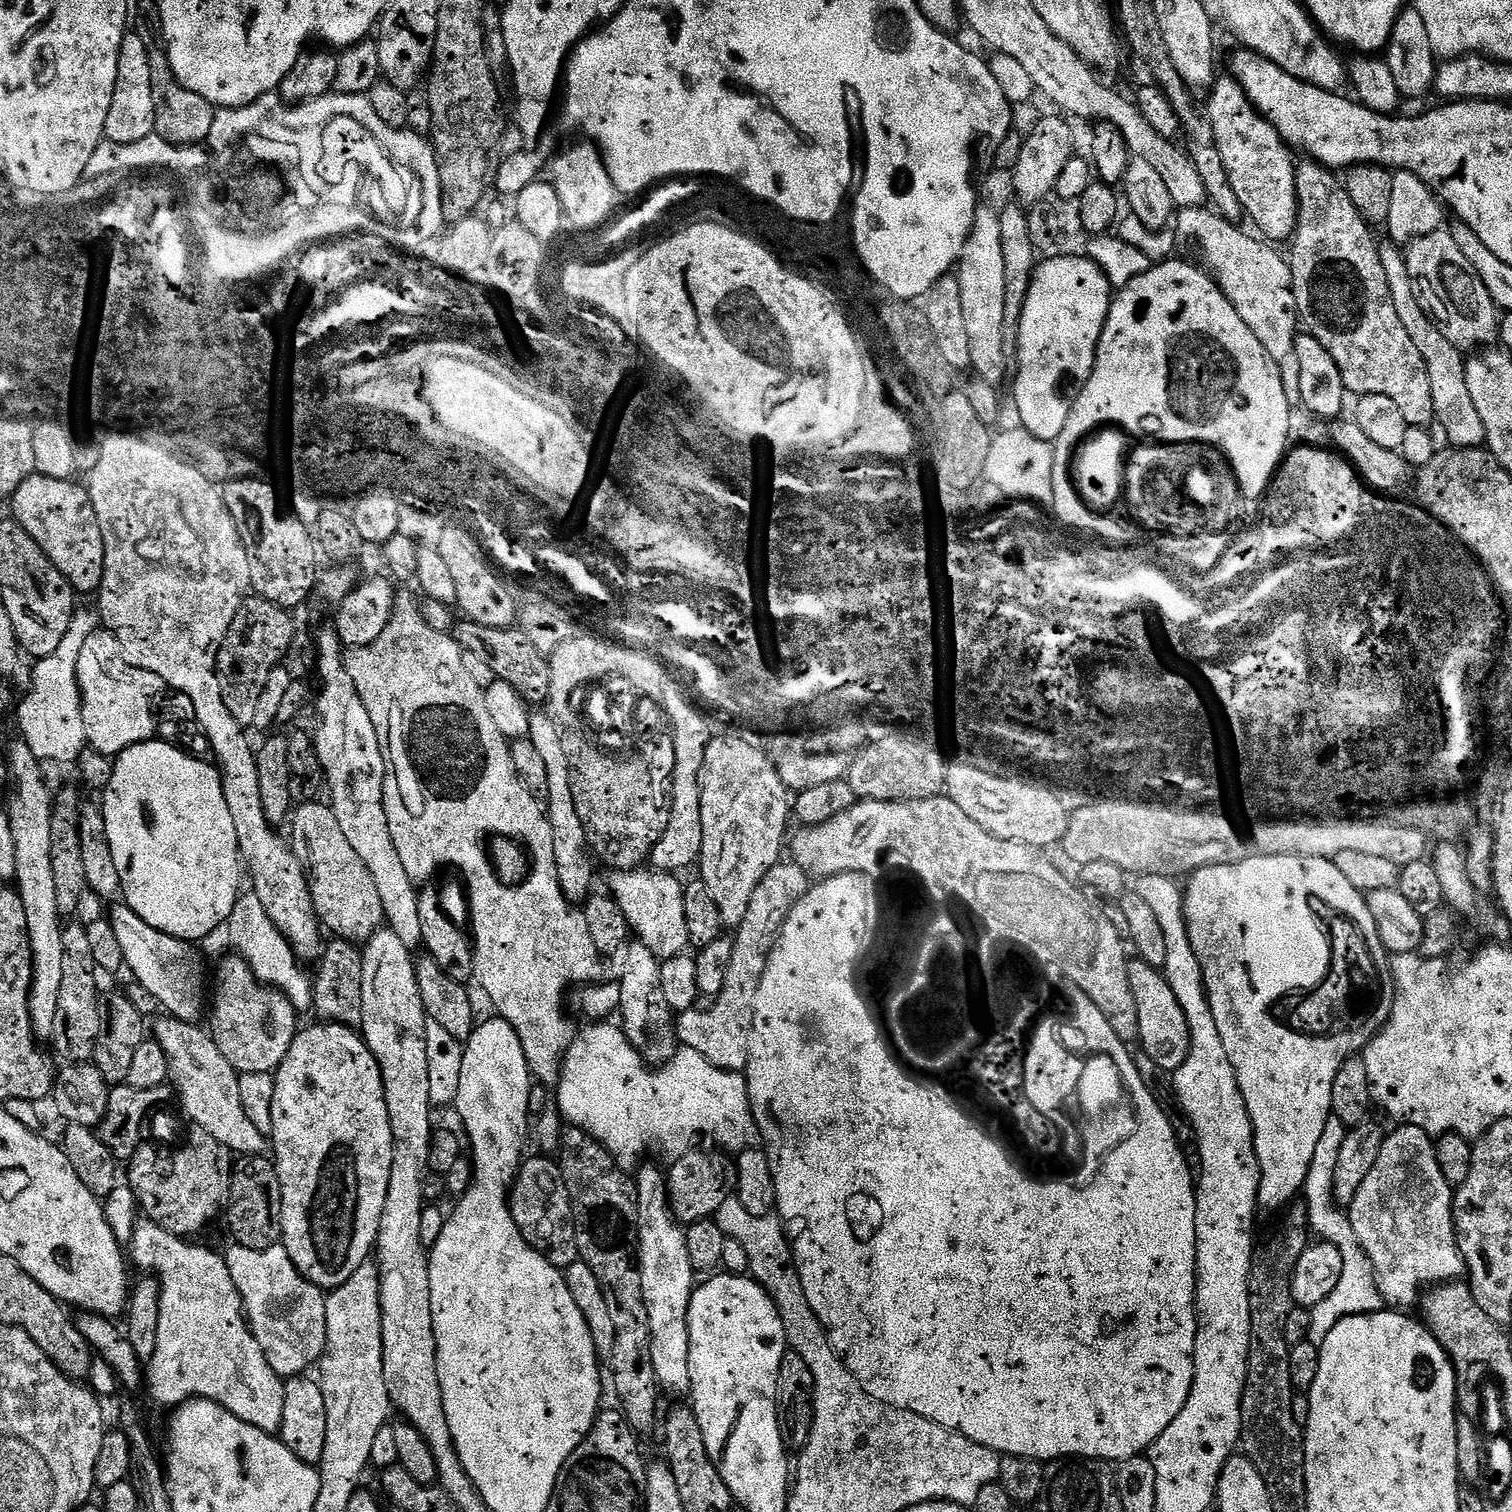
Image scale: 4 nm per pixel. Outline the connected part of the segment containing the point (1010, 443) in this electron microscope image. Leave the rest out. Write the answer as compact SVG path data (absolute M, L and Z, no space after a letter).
M1013 426L1008 432L1000 433L992 442L989 452L985 453L985 483L997 493L1010 500L1035 502L1044 510L1052 508L1052 472L1056 469L1055 447L1045 440L1034 438L1028 431Z

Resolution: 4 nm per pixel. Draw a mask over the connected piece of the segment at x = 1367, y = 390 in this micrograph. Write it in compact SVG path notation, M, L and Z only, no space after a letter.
M1304 162L1295 171L1297 224L1290 239L1292 250L1288 253L1288 261L1297 319L1303 331L1314 337L1332 358L1342 376L1347 395L1354 395L1355 398L1388 397L1411 429L1425 429L1435 419L1429 374L1408 332L1400 323L1391 296L1392 284L1388 282L1386 272L1378 260L1369 225L1354 210L1347 195L1340 193L1339 196L1328 185L1323 169Z

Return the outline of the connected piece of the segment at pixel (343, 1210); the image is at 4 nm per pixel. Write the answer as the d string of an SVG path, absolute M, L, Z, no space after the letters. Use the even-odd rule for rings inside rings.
M312 1028L308 1033L297 1035L293 1040L290 1050L286 1054L286 1058L282 1061L279 1068L274 1073L274 1079L276 1085L274 1086L274 1098L272 1099L272 1131L270 1133L270 1139L272 1139L272 1156L276 1159L276 1184L280 1187L280 1202L278 1198L278 1232L282 1237L284 1236L284 1252L288 1255L288 1260L294 1267L300 1271L300 1276L304 1280L309 1280L316 1288L325 1288L325 1293L331 1294L337 1288L347 1285L352 1275L363 1266L364 1263L369 1263L370 1257L373 1255L376 1247L376 1239L378 1238L378 1230L380 1229L380 1219L382 1218L382 1210L386 1206L386 1194L388 1193L390 1186L390 1166L392 1165L392 1131L390 1130L388 1111L386 1110L384 1102L384 1087L380 1082L379 1069L376 1067L375 1061L368 1055L363 1039L359 1035L356 1036L343 1036L343 1031L332 1030L336 1032L327 1032L324 1028Z

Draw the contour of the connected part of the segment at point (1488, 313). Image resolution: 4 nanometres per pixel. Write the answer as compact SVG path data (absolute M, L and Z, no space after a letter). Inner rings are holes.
M1445 234L1424 236L1407 249L1407 287L1412 288L1418 306L1433 327L1444 330L1449 346L1461 354L1472 352L1498 336L1498 309L1483 285L1481 277L1468 272L1466 257L1453 239Z

